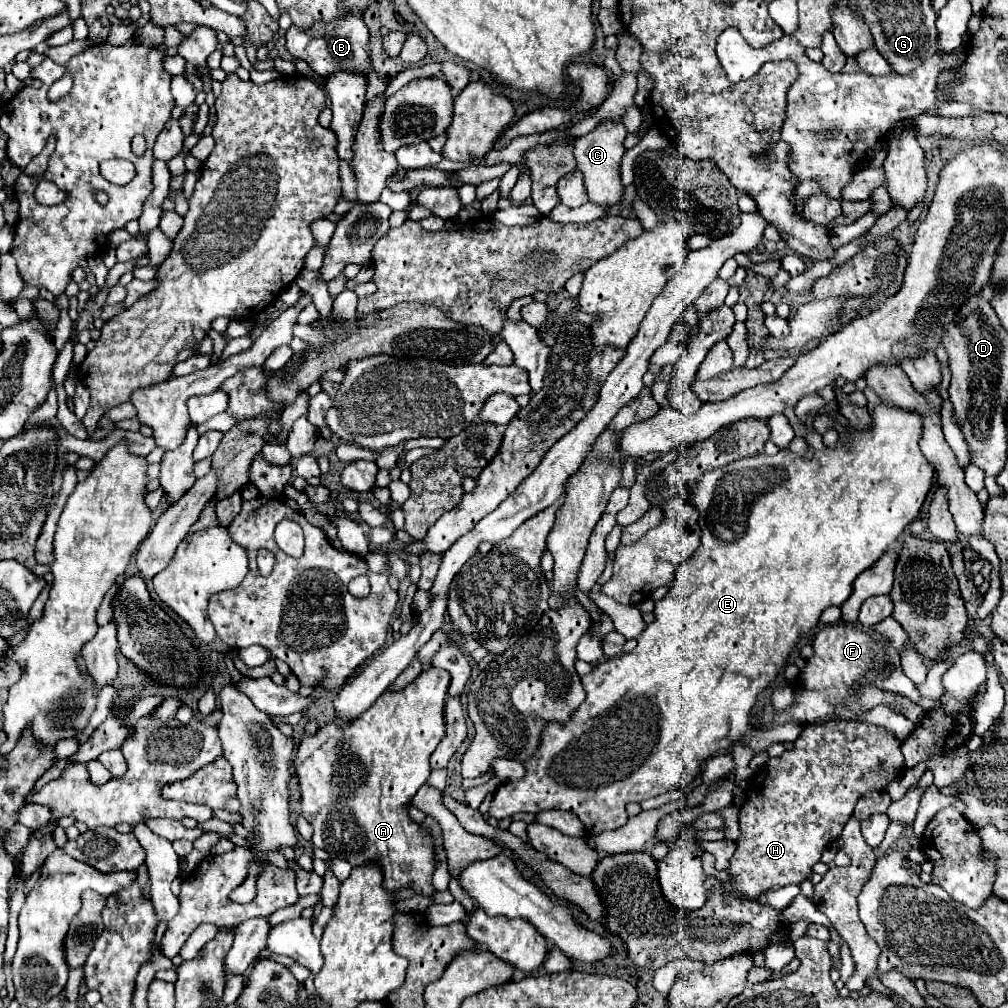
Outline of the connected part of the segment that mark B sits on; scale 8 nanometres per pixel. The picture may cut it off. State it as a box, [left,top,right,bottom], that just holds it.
[285,15,371,75]

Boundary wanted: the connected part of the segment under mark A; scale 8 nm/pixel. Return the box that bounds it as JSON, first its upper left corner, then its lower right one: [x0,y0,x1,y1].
[293,667,451,895]

